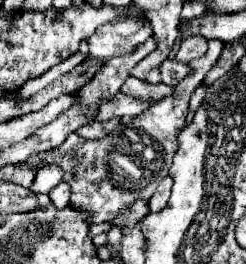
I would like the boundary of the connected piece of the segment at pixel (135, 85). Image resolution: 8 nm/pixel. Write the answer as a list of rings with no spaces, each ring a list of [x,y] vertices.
[[[129,76],[125,80],[125,84],[121,86],[121,92],[129,94],[129,96],[133,96],[137,100],[147,100],[151,104],[157,104],[157,102],[169,98],[175,92],[175,88],[167,86],[167,84],[155,84],[155,86],[153,84],[145,84],[145,82]]]

